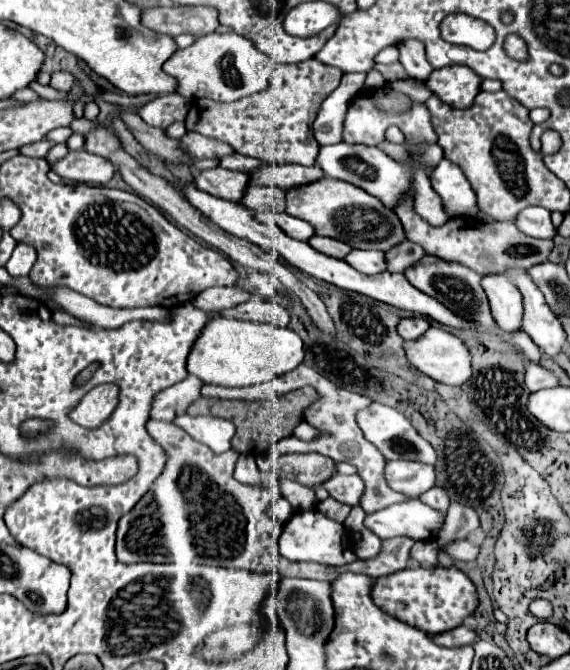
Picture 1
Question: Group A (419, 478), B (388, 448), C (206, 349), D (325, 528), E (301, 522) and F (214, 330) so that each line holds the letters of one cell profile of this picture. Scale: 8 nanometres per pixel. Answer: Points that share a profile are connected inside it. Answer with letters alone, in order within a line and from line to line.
A
B
C F
D E

